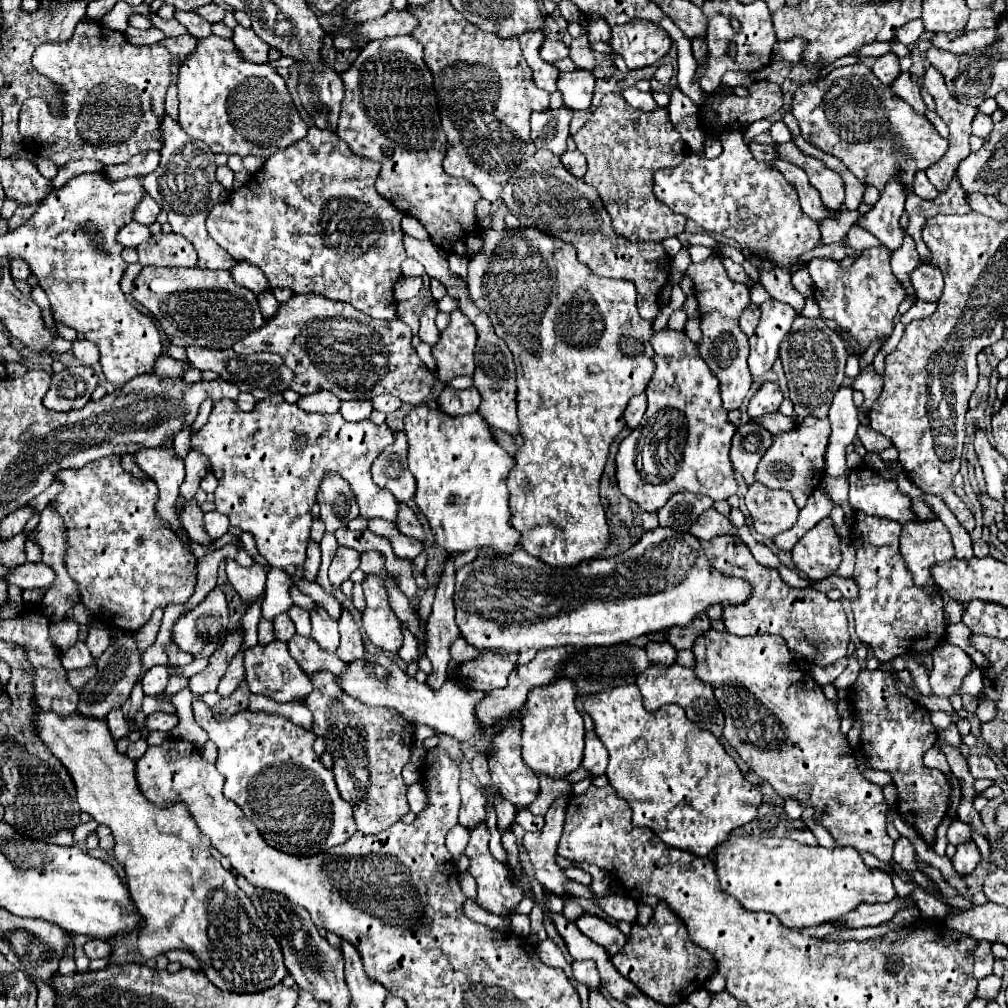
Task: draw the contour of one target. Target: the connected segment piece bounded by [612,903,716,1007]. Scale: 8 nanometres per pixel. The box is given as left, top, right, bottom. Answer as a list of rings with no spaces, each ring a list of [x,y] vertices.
[[[664,903],[656,907],[652,921],[646,927],[632,923],[630,943],[624,945],[620,955],[612,957],[612,963],[646,997],[668,1007],[682,1003],[686,995],[702,989],[712,973],[716,973],[714,957],[690,941],[684,923],[676,915],[672,915],[672,911]]]

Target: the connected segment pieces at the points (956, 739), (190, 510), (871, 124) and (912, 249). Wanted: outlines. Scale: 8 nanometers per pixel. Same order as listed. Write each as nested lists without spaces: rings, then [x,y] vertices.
[[[950,725],[950,727],[941,732],[939,739],[944,741],[944,743],[948,743],[948,745],[952,745],[952,747],[960,747],[960,741],[962,741],[956,725]]]
[[[190,499],[190,501],[184,501],[184,507],[182,507],[182,521],[184,521],[184,529],[186,533],[190,535],[190,539],[194,539],[196,543],[210,543],[212,539],[206,535],[204,527],[202,527],[202,509],[200,505],[196,503],[196,499]]]
[[[864,63],[834,69],[832,73],[828,73],[818,81],[806,81],[794,91],[790,107],[792,115],[798,119],[800,135],[818,149],[838,157],[846,165],[846,169],[858,177],[862,185],[866,187],[872,185],[882,193],[886,183],[898,175],[906,193],[910,195],[914,173],[924,171],[926,167],[936,163],[946,153],[948,141],[938,135],[936,127],[924,115],[908,109],[910,107],[902,103],[894,93],[888,93],[888,87],[882,85],[872,73],[872,69],[868,69]]]
[[[906,235],[904,243],[896,251],[890,253],[890,265],[892,265],[892,273],[904,283],[908,295],[914,295],[912,285],[908,281],[908,275],[910,275],[910,271],[914,271],[920,265],[920,255],[918,255],[916,245],[914,245],[910,235]]]

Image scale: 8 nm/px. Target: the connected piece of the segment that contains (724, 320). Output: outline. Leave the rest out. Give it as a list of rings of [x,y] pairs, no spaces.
[[[710,257],[702,263],[690,263],[686,275],[692,279],[694,295],[698,299],[698,315],[700,315],[700,329],[702,329],[702,339],[700,343],[696,343],[698,353],[720,381],[724,409],[728,411],[738,409],[752,385],[752,375],[746,363],[748,337],[738,327],[738,317],[744,311],[744,307],[750,303],[750,291],[746,285],[730,281],[724,265],[716,257]]]

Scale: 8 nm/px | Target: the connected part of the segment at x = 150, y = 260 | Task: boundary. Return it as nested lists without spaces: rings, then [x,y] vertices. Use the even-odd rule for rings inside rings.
[[[176,233],[152,235],[136,247],[142,265],[156,267],[196,267],[196,251],[190,241]]]

